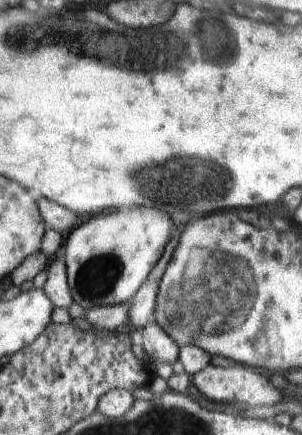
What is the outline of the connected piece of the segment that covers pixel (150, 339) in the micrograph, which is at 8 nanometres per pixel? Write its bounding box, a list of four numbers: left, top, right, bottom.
[140,321,181,366]

